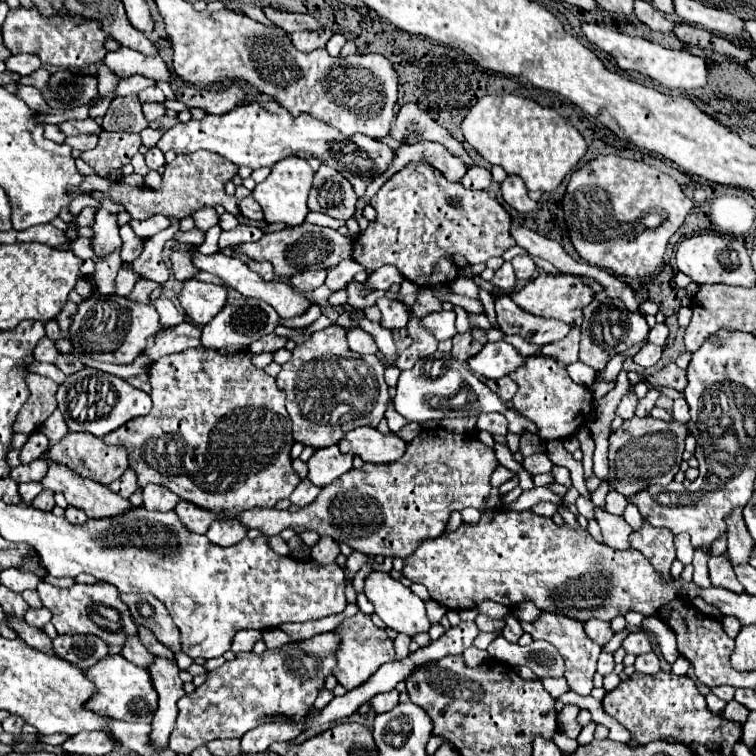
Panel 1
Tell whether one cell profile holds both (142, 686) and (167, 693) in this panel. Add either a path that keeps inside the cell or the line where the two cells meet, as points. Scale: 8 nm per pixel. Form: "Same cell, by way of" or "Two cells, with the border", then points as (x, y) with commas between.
Two cells, with the border (149, 670), (149, 674), (151, 675), (151, 680), (154, 689), (156, 689), (158, 696), (156, 714), (154, 715), (151, 724)

